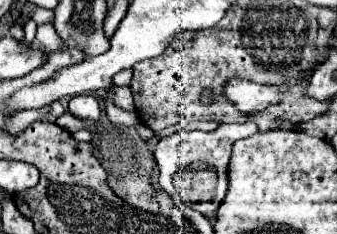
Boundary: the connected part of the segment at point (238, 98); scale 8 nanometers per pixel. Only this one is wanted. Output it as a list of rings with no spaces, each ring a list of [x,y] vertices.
[[[228,79],[224,85],[224,97],[236,105],[242,115],[254,115],[266,111],[270,105],[282,103],[288,85],[260,85],[248,79]]]

